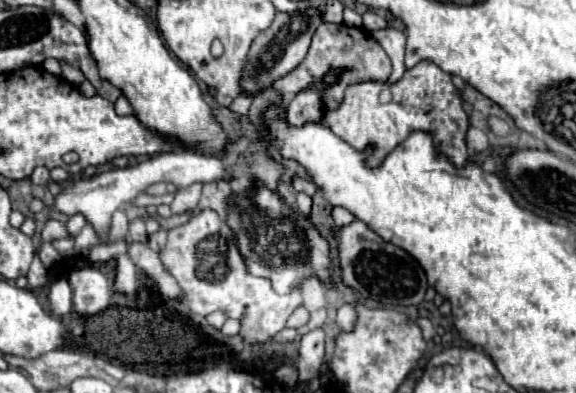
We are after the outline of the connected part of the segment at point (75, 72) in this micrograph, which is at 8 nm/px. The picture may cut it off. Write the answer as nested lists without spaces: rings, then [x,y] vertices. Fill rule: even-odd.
[[[61,61],[60,65],[62,68],[61,77],[68,83],[74,86],[79,86],[85,80],[83,73],[79,69],[64,61]]]

